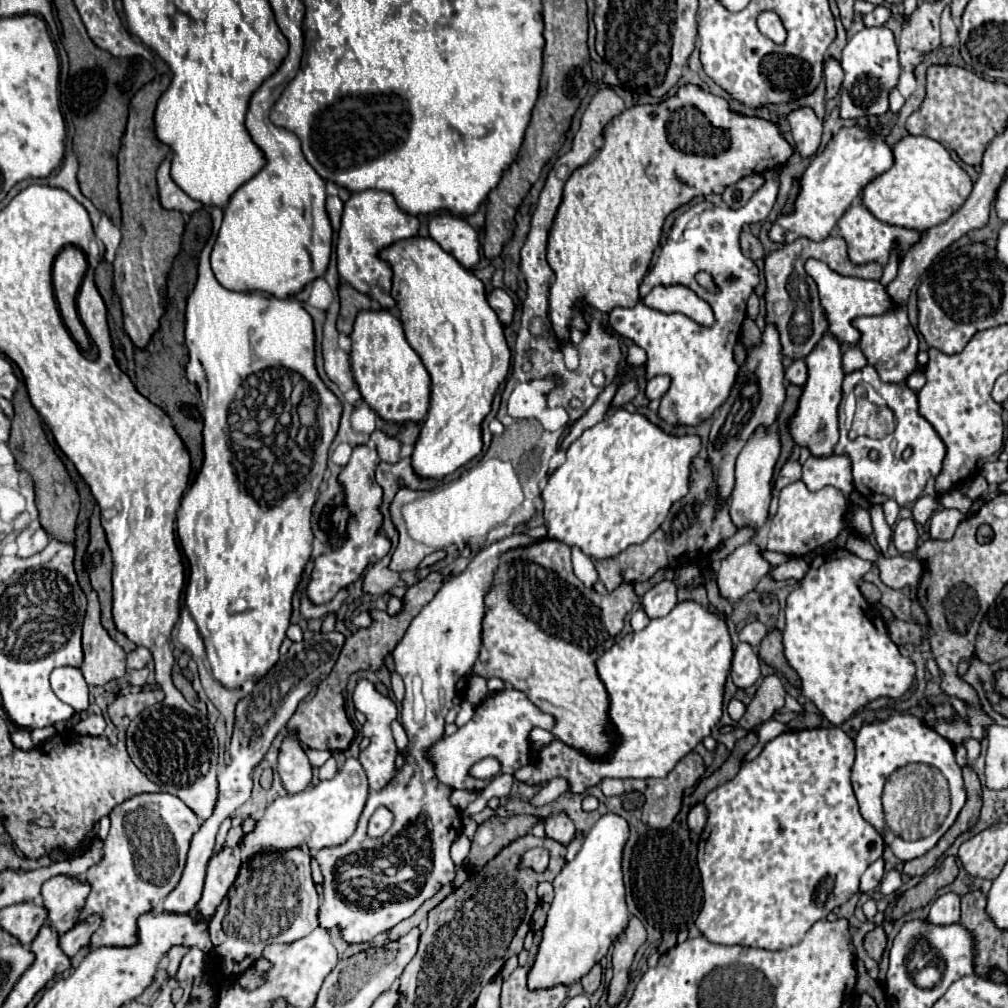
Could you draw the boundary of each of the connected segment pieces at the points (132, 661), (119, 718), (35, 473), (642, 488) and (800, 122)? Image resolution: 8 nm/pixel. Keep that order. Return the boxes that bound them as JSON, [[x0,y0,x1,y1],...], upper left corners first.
[[127,646,151,668],[109,690,163,742],[9,384,79,542],[541,408,699,560],[787,106,823,156]]

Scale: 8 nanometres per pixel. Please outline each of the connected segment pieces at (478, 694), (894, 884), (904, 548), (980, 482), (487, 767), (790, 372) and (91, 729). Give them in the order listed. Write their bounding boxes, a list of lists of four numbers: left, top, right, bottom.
[[467,676,489,706],[881,868,901,894],[893,518,917,554],[965,476,988,500],[471,758,499,778],[785,360,807,386],[73,714,106,736]]

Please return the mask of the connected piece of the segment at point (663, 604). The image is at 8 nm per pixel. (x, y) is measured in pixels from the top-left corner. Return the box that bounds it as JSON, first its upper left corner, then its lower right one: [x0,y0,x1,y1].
[641,580,677,620]

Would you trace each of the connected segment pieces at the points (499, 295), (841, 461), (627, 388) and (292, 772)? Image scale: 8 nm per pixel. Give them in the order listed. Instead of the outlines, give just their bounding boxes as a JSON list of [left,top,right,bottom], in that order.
[[487,288,515,324],[801,456,853,496],[611,378,639,408],[277,734,311,794]]

